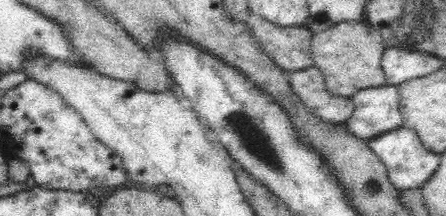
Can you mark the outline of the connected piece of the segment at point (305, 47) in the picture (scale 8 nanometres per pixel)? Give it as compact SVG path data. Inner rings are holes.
M261 16L246 18L251 32L263 51L282 69L288 72L313 65L311 40L313 32L306 26L281 27Z

